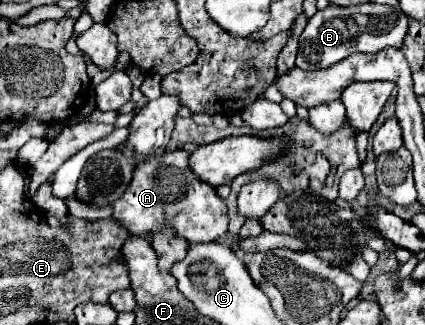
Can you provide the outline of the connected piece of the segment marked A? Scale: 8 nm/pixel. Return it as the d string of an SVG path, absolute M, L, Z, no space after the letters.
M176 148L164 150L162 154L150 154L138 160L132 168L132 178L124 194L110 204L112 218L132 236L154 236L156 232L160 232L162 226L170 226L176 236L188 240L190 244L200 244L212 242L220 238L220 234L226 234L226 204L218 198L216 190L210 184L200 182L196 178L196 174L188 166L188 158L190 152Z

